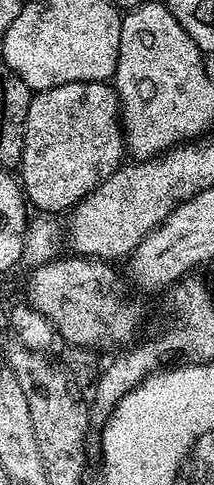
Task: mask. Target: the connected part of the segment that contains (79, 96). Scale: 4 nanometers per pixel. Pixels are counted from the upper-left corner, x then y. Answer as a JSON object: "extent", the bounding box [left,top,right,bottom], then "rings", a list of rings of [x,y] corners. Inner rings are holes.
{"extent":[17,82,125,213],"rings":[[[110,82],[66,83],[32,94],[23,133],[23,162],[17,168],[23,194],[32,208],[40,207],[43,213],[66,212],[74,208],[79,200],[99,186],[101,180],[119,170],[124,162],[123,155],[125,136],[121,126],[121,108]]]}

